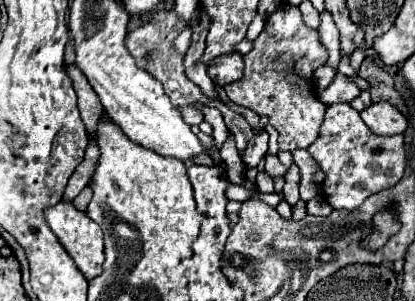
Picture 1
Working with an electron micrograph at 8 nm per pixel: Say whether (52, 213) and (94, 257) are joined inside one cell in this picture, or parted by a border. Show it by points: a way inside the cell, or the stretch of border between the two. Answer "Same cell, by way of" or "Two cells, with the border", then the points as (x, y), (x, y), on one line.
Same cell, by way of (62, 233), (77, 248)

